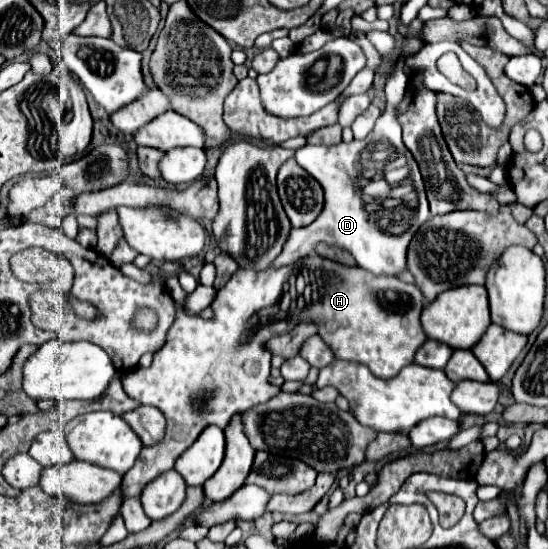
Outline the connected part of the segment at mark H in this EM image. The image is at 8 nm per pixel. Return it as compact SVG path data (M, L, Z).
M311 255L311 257L307 257L307 261L297 261L295 265L287 265L287 267L283 267L283 269L267 269L267 271L257 271L257 273L253 273L251 269L247 269L247 271L239 269L237 273L233 273L233 277L227 281L227 285L219 289L219 293L217 293L215 301L211 303L211 309L213 309L213 317L211 317L211 319L203 319L203 317L189 317L189 315L185 315L185 311L183 311L183 309L177 309L179 317L175 319L173 327L171 327L171 329L169 329L169 333L167 333L169 341L167 341L167 343L165 343L165 345L163 345L163 347L155 353L151 367L149 367L149 369L135 369L135 371L131 369L131 371L127 371L127 373L123 373L123 375L121 375L123 389L125 389L125 393L127 393L131 399L137 399L141 405L153 405L153 407L157 407L157 409L165 415L165 419L167 419L167 433L165 433L163 441L161 441L159 445L145 447L145 449L139 453L137 465L133 465L133 467L131 467L131 471L127 471L127 473L123 475L123 483L121 483L121 499L139 497L139 495L141 495L141 491L143 491L143 487L145 487L149 481L153 481L155 477L159 477L159 475L161 475L161 473L165 473L165 471L171 471L171 469L173 469L173 465L175 465L175 461L177 461L177 457L179 457L179 455L181 455L181 453L183 453L183 451L185 451L185 449L187 449L187 447L189 447L189 445L191 445L191 443L199 437L199 433L201 433L205 427L209 427L209 425L217 425L217 427L225 429L225 427L231 423L233 415L243 413L243 411L247 411L247 409L251 409L251 407L255 407L255 405L259 405L259 403L263 403L263 401L269 401L269 397L271 397L271 395L275 395L275 393L279 393L279 391L281 391L281 387L277 387L277 385L271 385L271 383L269 383L271 353L269 353L269 349L267 349L267 341L269 341L271 337L277 337L277 335L289 333L289 331L295 327L295 321L313 319L313 321L319 325L319 335L327 341L327 345L333 349L333 353L335 353L335 357L337 357L337 359L363 363L363 365L367 365L367 367L371 369L371 373L373 373L375 377L379 377L379 379L391 379L391 377L395 377L395 375L397 375L403 367L407 367L407 365L411 365L411 363L413 363L417 349L419 349L419 347L427 341L427 335L423 333L423 327L421 327L421 321L419 321L423 307L425 307L425 297L423 297L423 293L419 291L419 287L417 287L417 285L403 283L401 279L395 279L395 277L375 277L373 273L367 273L365 269L359 269L359 267L335 265L333 261L327 261L327 259L319 257L319 255Z

